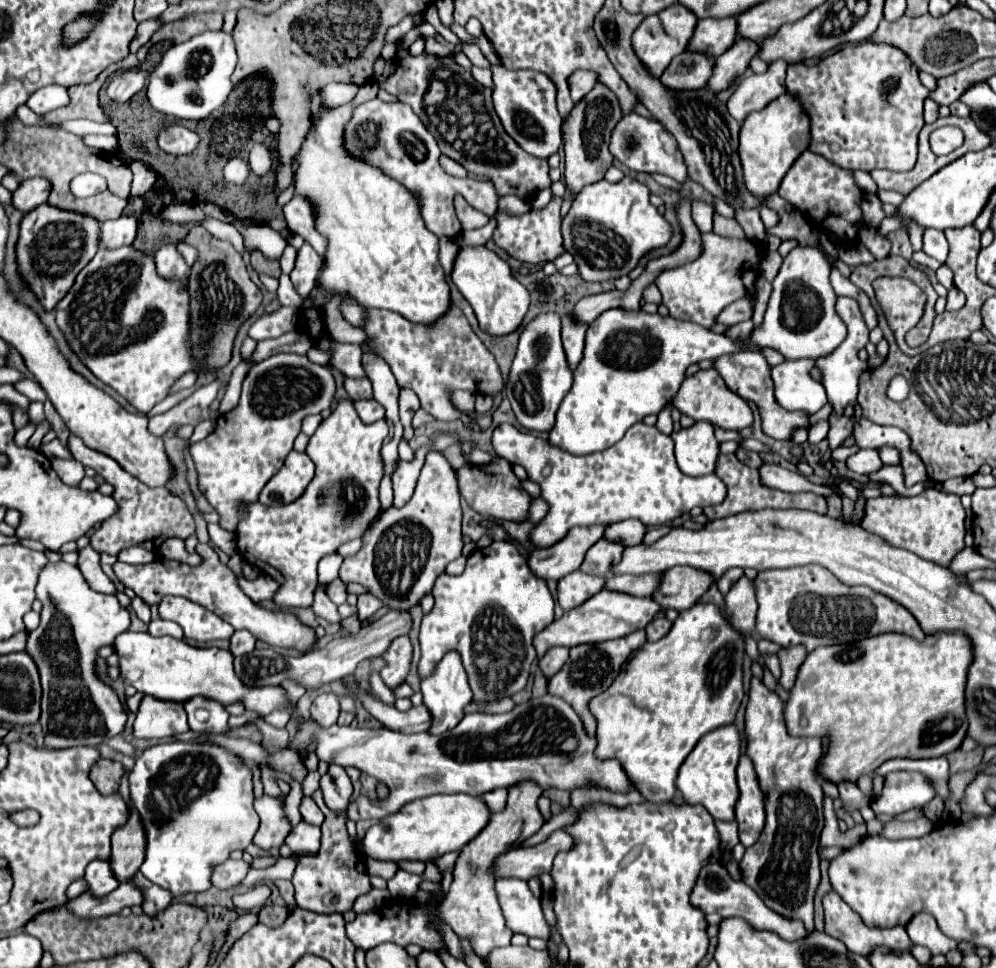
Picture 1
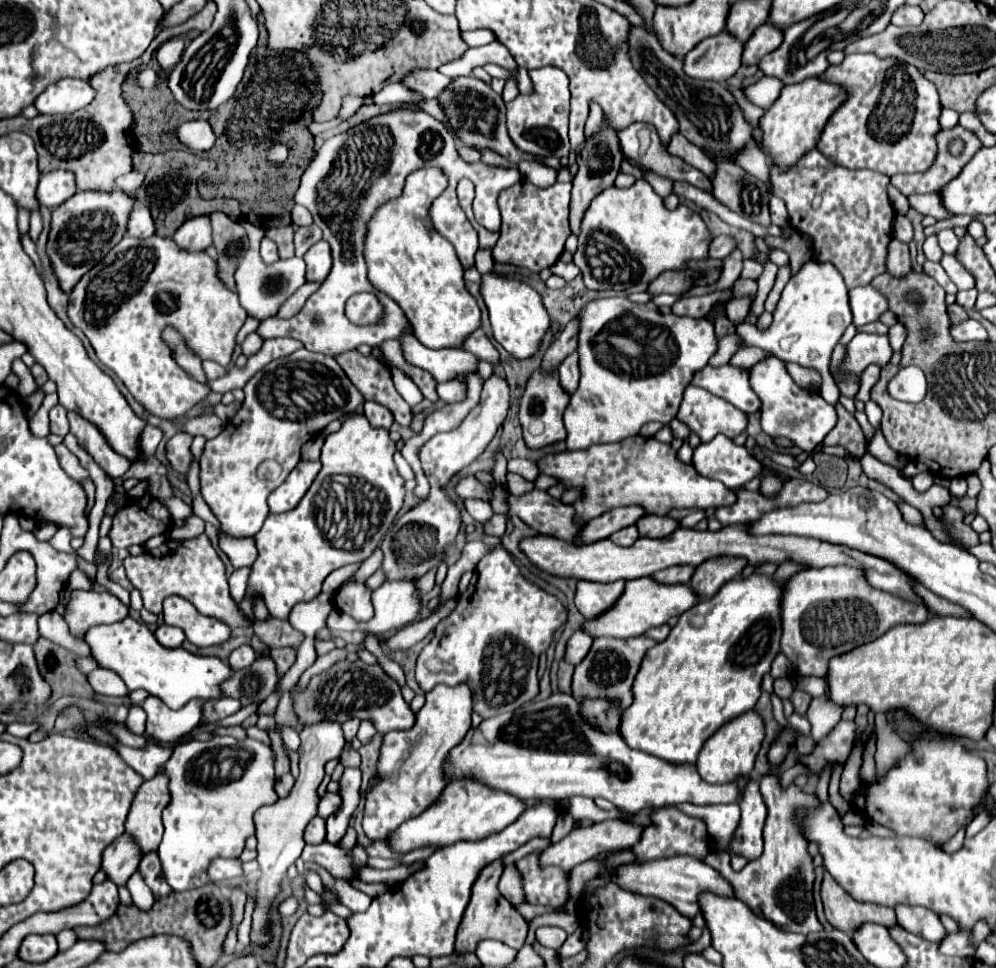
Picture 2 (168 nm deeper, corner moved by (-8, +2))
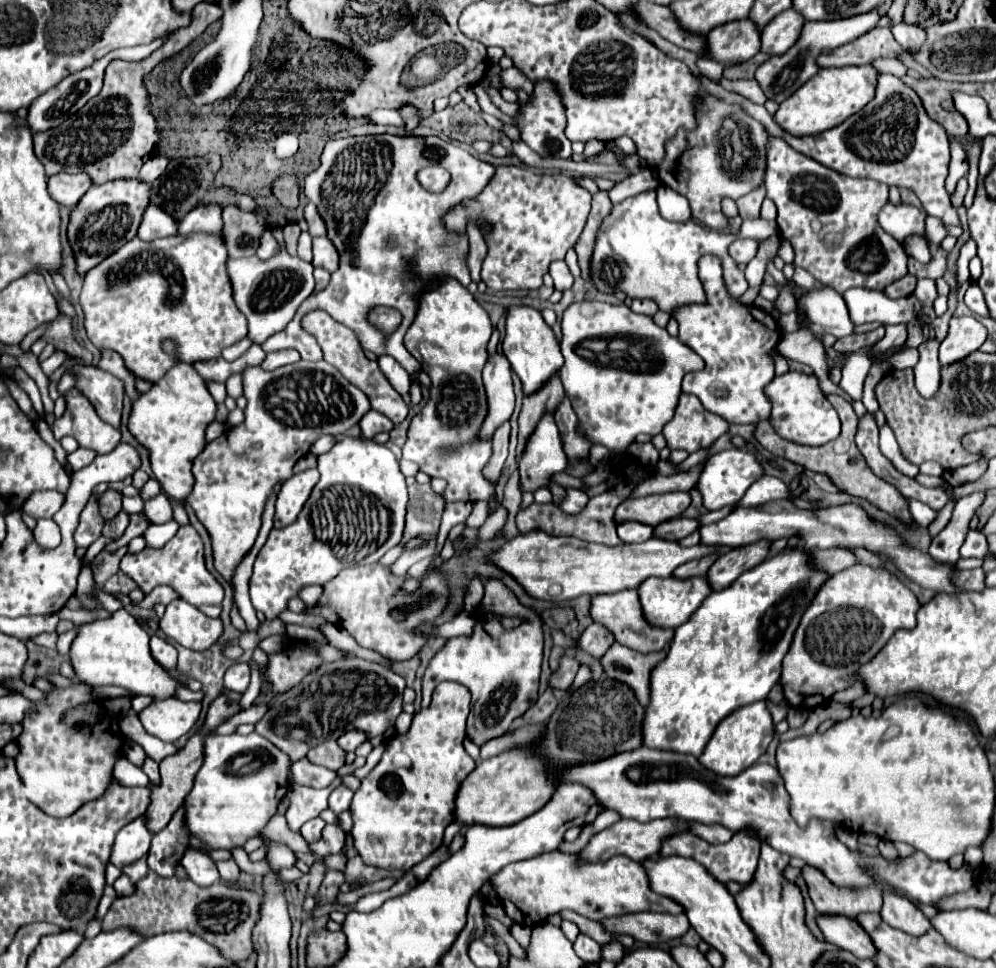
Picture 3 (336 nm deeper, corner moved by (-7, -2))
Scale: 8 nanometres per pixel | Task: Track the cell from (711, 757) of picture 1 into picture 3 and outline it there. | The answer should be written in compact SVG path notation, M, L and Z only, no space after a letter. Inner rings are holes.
M754 702L748 706L742 706L742 710L736 710L734 714L730 714L728 718L724 718L716 732L712 734L710 742L706 744L704 754L698 758L698 762L720 776L736 776L742 770L750 768L768 748L768 744L772 742L774 736L774 724L772 724L772 716L766 710L764 702Z

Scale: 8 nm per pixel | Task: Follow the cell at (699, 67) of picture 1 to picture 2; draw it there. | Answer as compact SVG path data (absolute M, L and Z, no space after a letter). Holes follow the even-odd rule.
M723 30L721 34L699 42L699 46L685 56L683 70L687 76L699 80L715 80L725 84L727 78L741 68L741 54L743 42L737 42L731 32Z

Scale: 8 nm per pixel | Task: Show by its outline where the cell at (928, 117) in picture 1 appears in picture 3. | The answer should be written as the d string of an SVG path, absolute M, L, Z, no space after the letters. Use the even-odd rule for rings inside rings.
M950 138L950 152L952 152L952 160L950 160L950 174L946 178L946 190L948 194L954 192L956 182L968 174L968 162L966 162L966 154L962 144L956 138Z

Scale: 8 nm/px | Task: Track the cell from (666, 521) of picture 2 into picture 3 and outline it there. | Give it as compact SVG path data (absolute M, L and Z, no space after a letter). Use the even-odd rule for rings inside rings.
M678 516L678 518L672 518L672 520L666 520L666 522L658 524L658 526L654 528L654 536L666 538L666 540L682 540L682 538L686 538L688 534L692 534L698 526L700 526L700 524L698 524L696 518L692 520L692 518L682 518L682 516Z

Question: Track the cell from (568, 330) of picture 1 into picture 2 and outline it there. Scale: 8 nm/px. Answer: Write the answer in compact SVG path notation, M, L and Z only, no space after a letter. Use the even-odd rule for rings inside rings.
M573 352L569 358L565 358L563 364L559 366L559 380L561 380L563 390L567 390L567 394L573 394L577 390L577 382L579 382L577 352Z

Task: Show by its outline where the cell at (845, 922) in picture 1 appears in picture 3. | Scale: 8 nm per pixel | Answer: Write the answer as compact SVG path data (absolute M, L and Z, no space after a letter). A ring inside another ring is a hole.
M804 866L802 876L808 884L808 894L818 914L836 914L856 920L858 914L882 910L882 894L878 894L878 890L836 888L818 868L812 866Z

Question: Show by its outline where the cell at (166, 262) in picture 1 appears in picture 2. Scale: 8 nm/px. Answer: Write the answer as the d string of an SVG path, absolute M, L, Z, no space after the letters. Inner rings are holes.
M199 216L199 218L189 218L177 232L175 232L175 242L183 250L205 250L205 246L211 244L211 220L209 216Z

